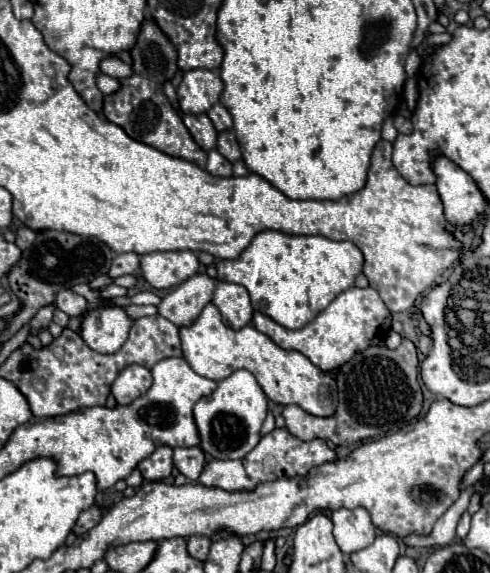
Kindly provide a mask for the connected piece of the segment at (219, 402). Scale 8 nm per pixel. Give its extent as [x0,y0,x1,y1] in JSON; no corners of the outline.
[194,369,268,459]

